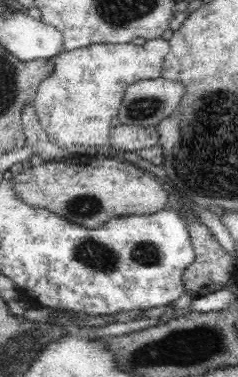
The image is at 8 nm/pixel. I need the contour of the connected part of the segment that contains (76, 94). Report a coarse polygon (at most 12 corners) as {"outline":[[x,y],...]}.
{"outline":[[167,40],[59,52],[35,91],[57,145],[105,145]]}

